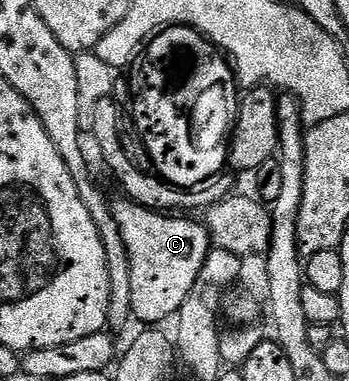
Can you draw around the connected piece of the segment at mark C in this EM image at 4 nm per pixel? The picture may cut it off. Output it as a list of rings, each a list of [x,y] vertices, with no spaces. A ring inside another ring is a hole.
[[[128,198],[112,201],[113,217],[119,226],[131,270],[131,310],[145,326],[176,317],[195,286],[203,262],[211,249],[209,229],[193,218],[153,211]],[[185,219],[185,220],[180,220]]]

